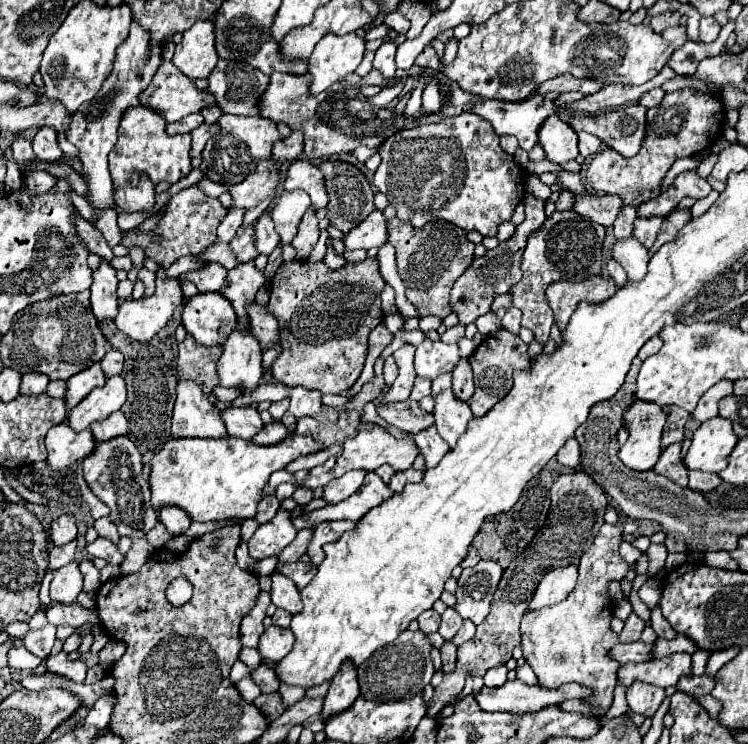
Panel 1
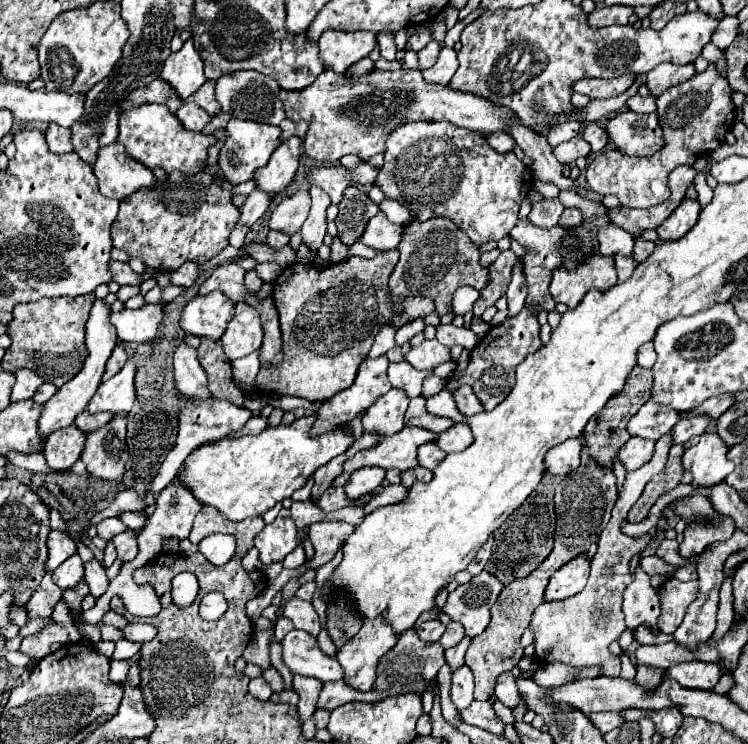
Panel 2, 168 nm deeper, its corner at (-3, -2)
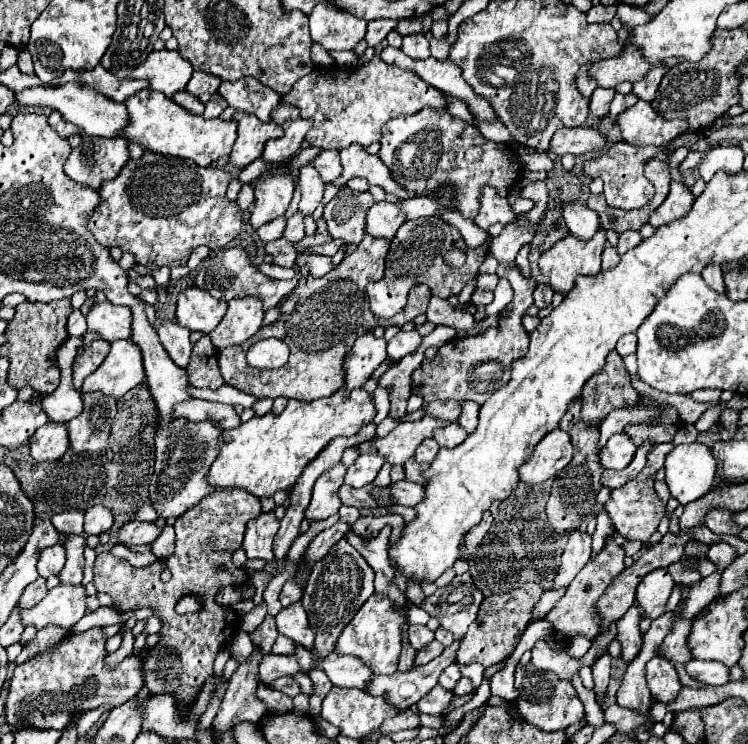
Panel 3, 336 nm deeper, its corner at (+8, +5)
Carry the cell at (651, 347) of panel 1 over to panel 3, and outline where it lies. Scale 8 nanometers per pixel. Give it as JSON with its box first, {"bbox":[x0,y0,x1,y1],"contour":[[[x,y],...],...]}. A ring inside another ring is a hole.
{"bbox":[615,333,637,357],"contour":[[[629,333],[629,335],[621,337],[621,341],[617,343],[617,349],[615,349],[615,351],[617,351],[621,357],[627,357],[627,355],[635,353],[635,349],[637,349],[637,337],[635,337],[633,333]]]}

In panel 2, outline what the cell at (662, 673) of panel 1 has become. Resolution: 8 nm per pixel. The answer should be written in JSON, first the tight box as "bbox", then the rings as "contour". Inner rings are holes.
{"bbox":[666,662,722,690],"contour":[[[684,662],[668,668],[666,672],[674,680],[678,680],[684,688],[700,688],[700,690],[712,690],[722,676],[716,664],[706,662]]]}

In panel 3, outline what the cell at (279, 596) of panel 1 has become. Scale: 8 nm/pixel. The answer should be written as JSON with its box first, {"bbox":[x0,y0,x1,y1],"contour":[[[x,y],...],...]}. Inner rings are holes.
{"bbox":[277,603,315,647],"contour":[[[293,603],[283,607],[277,617],[277,629],[281,635],[305,645],[305,647],[313,647],[313,639],[315,633],[309,629],[309,621],[307,621],[307,613],[303,609],[301,603]]]}

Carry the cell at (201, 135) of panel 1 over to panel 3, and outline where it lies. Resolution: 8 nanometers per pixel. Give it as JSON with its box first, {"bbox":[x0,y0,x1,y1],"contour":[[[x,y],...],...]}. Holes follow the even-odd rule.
{"bbox":[203,95,227,119],"contour":[[[213,95],[213,99],[205,105],[205,113],[203,113],[203,117],[205,117],[205,119],[219,117],[219,113],[221,113],[225,107],[227,107],[225,101],[221,101],[221,99],[217,99],[217,95]]]}

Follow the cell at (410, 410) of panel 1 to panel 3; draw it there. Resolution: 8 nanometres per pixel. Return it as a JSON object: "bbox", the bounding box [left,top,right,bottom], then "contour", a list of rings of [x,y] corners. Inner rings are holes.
{"bbox":[423,401,461,425],"contour":[[[431,401],[431,403],[423,405],[423,411],[425,411],[425,415],[437,417],[447,425],[447,423],[457,421],[461,407],[459,407],[459,401]]]}

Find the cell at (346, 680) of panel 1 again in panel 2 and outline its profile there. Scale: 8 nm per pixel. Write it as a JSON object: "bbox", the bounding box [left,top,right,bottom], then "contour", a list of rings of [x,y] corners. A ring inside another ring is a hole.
{"bbox":[336,620,398,692],"contour":[[[366,620],[358,636],[344,644],[336,654],[346,672],[344,680],[362,692],[372,690],[376,664],[384,652],[390,652],[396,646],[396,640],[398,636],[392,632],[390,624],[384,624],[384,620]]]}

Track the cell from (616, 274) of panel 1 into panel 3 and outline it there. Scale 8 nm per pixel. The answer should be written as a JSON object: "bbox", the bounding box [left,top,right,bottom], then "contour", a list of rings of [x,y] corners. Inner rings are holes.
{"bbox":[603,245,619,271],"contour":[[[607,245],[605,251],[603,251],[603,269],[605,269],[605,271],[607,271],[607,269],[613,269],[617,263],[619,263],[619,253],[617,253],[617,249],[611,247],[611,245]]]}

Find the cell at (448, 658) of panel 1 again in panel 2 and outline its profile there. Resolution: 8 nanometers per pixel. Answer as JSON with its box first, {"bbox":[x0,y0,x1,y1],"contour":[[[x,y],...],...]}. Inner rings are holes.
{"bbox":[452,666,474,708],"contour":[[[468,666],[458,668],[456,674],[452,674],[452,702],[456,704],[456,708],[468,708],[474,692],[474,678],[472,678],[472,670]]]}

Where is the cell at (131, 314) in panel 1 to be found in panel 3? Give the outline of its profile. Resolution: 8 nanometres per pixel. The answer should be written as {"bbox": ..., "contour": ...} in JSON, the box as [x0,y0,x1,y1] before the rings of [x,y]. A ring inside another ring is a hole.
{"bbox":[87,301,133,341],"contour":[[[109,301],[95,303],[87,313],[87,327],[97,331],[105,341],[129,339],[131,337],[133,313],[129,307],[111,305]]]}

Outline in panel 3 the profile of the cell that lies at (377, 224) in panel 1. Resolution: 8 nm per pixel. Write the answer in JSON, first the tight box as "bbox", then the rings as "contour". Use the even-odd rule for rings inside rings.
{"bbox":[365,203,405,239],"contour":[[[375,203],[367,213],[367,227],[365,233],[371,237],[393,239],[401,223],[405,221],[405,213],[395,203]]]}

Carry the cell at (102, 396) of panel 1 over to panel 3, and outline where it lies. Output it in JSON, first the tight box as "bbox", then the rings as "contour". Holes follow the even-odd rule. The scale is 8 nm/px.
{"bbox":[81,339,145,399],"contour":[[[131,339],[113,341],[107,359],[101,363],[101,367],[95,373],[91,373],[85,379],[81,393],[101,391],[105,395],[119,399],[129,389],[139,385],[143,379],[145,371],[137,343],[133,343]]]}

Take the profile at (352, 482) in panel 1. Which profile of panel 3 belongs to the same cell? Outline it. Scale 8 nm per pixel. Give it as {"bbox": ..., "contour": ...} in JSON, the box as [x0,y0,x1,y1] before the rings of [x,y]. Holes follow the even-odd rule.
{"bbox":[345,455,385,487],"contour":[[[359,455],[359,459],[347,469],[345,483],[349,487],[369,485],[377,477],[383,463],[385,461],[381,461],[381,457],[377,457],[377,455]]]}

